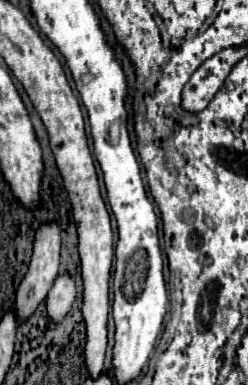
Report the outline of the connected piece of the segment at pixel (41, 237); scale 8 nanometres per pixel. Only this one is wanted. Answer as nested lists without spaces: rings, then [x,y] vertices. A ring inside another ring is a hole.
[[[55,221],[39,225],[33,241],[33,257],[29,271],[17,289],[17,319],[27,319],[37,305],[47,297],[57,273],[59,273],[59,249],[61,229]]]

